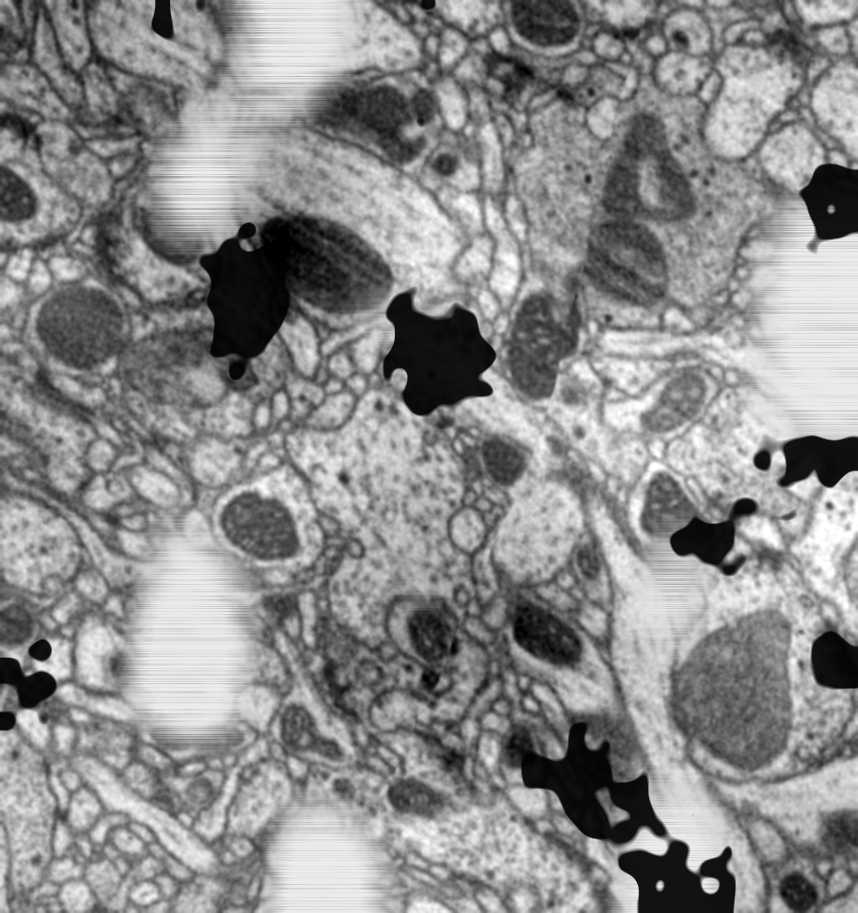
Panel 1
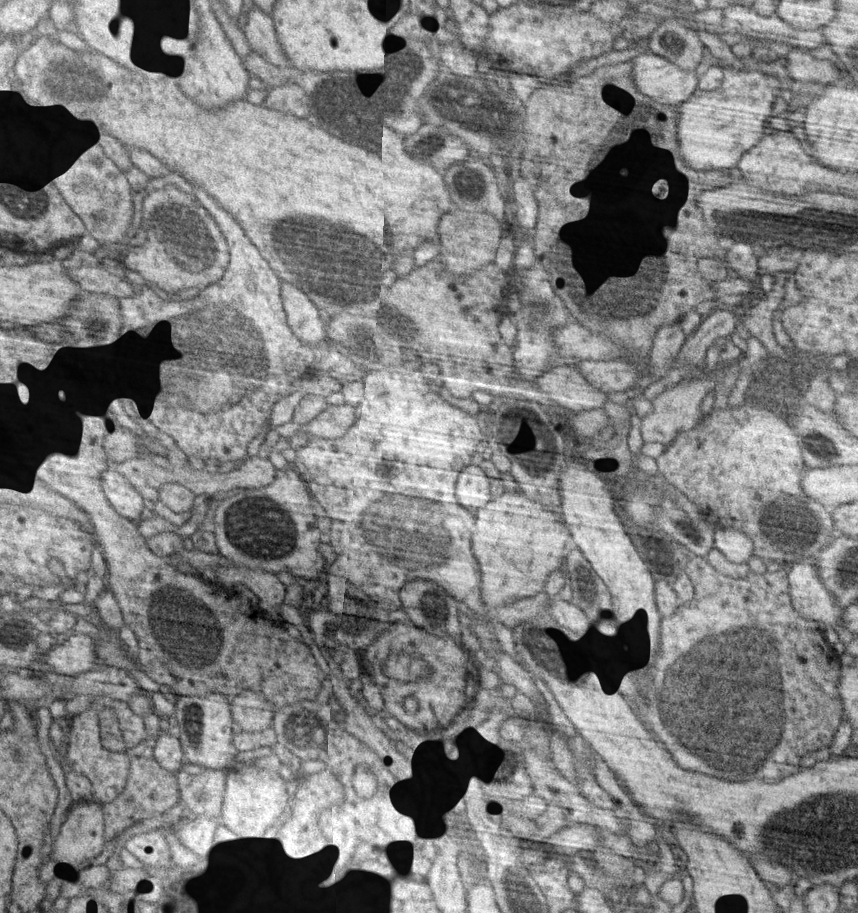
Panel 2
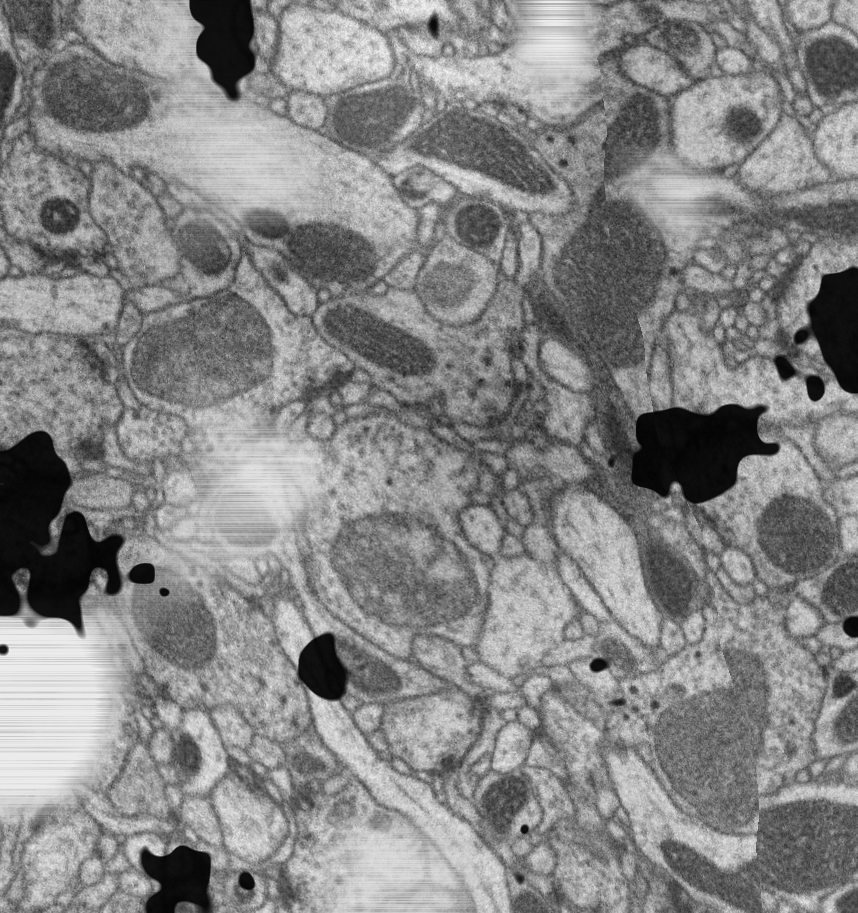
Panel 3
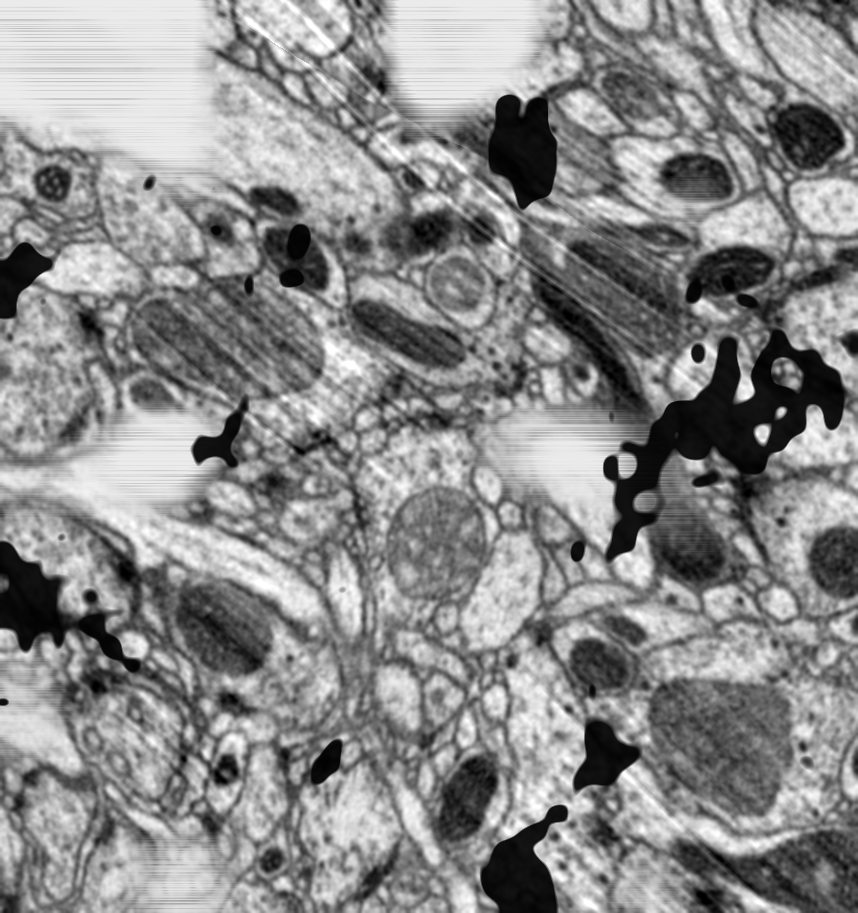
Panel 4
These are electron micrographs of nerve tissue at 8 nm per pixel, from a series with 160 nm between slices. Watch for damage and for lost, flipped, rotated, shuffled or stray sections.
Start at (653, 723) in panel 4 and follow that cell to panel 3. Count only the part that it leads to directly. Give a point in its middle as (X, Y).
(723, 732)

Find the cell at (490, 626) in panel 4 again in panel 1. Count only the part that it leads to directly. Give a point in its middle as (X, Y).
(531, 534)

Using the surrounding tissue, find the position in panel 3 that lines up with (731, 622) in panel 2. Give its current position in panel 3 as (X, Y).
(733, 635)

